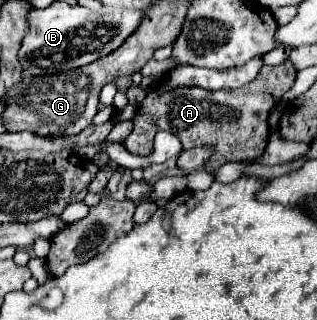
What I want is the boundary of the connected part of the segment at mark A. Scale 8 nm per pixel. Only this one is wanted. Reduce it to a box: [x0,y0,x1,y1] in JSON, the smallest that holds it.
[125,60,297,172]

